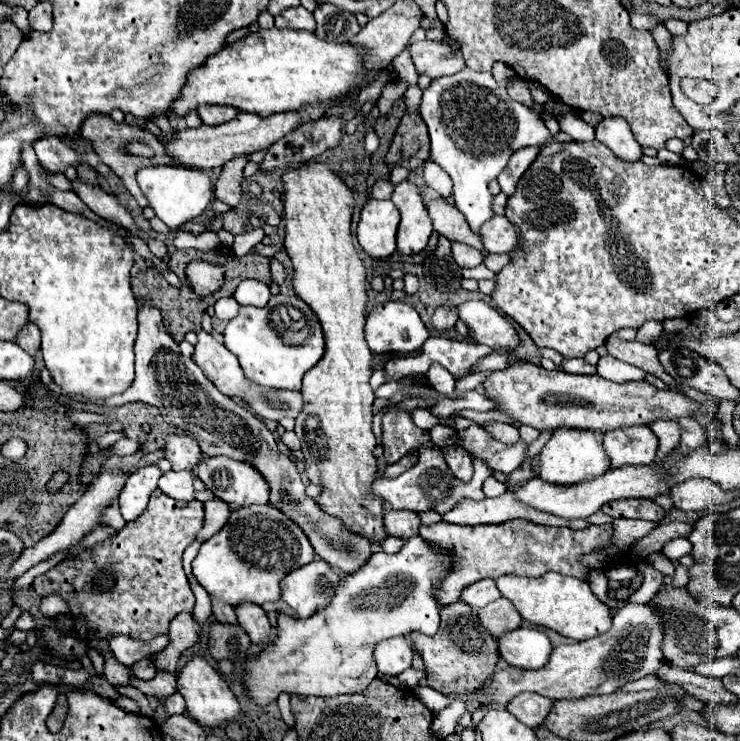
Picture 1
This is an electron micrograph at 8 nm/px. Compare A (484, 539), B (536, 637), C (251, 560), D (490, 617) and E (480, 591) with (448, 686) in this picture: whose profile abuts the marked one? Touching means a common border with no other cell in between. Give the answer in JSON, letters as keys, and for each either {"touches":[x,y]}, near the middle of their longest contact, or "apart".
{"A":{"touches":[450,603]},"B":{"touches":[497,647]},"C":"apart","D":{"touches":[483,627]},"E":{"touches":[467,604]}}

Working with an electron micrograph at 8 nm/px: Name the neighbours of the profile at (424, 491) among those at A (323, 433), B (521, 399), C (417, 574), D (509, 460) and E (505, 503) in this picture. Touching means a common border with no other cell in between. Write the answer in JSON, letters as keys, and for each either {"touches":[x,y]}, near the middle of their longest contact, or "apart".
{"A":{"touches":[380,499]},"B":"apart","C":"apart","D":{"touches":[485,462]},"E":{"touches":[462,500]}}

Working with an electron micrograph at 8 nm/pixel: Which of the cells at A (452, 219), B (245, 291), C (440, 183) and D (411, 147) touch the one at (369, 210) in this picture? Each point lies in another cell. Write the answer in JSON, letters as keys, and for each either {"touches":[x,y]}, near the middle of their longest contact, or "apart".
{"A":"apart","B":"apart","C":"apart","D":"apart"}

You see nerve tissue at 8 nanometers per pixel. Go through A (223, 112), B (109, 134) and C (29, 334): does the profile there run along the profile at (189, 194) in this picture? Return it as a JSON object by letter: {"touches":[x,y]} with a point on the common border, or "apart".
{"A":"apart","B":{"touches":[149,166]},"C":"apart"}

